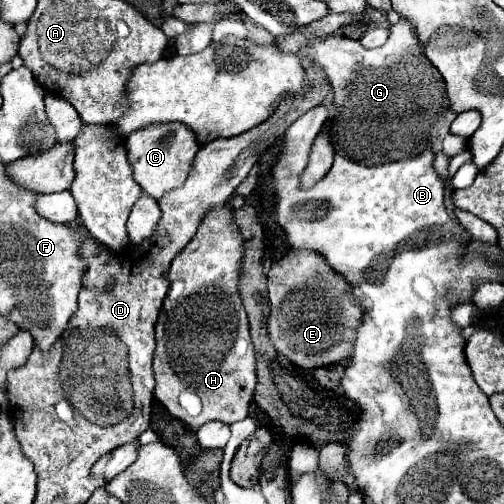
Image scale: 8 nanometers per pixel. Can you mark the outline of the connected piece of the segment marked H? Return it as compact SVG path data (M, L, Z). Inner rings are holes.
M224 208L204 218L196 236L170 266L172 288L156 324L154 396L190 428L218 420L234 424L248 416L256 386L254 346L238 294L242 234Z

